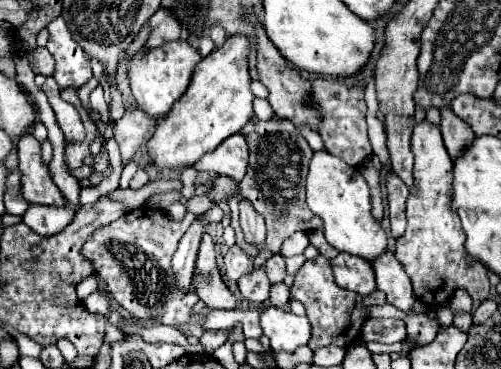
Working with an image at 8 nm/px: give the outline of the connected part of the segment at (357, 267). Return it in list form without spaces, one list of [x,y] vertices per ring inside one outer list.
[[[339,254],[337,258],[331,260],[331,264],[337,286],[357,292],[361,296],[369,296],[371,292],[377,290],[373,266],[365,264],[365,260],[361,260],[359,256]]]

